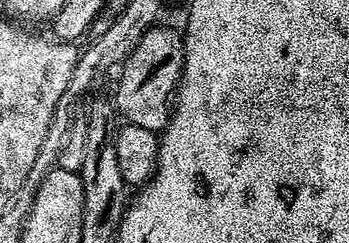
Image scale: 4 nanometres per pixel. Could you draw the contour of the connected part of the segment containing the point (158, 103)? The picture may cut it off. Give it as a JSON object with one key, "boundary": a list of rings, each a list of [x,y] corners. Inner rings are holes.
{"boundary":[[[164,23],[151,25],[142,39],[124,58],[119,70],[120,82],[116,85],[114,109],[129,125],[146,127],[146,131],[159,134],[172,116],[170,102],[176,96],[176,86],[184,71],[184,39],[179,28],[167,29]]]}

